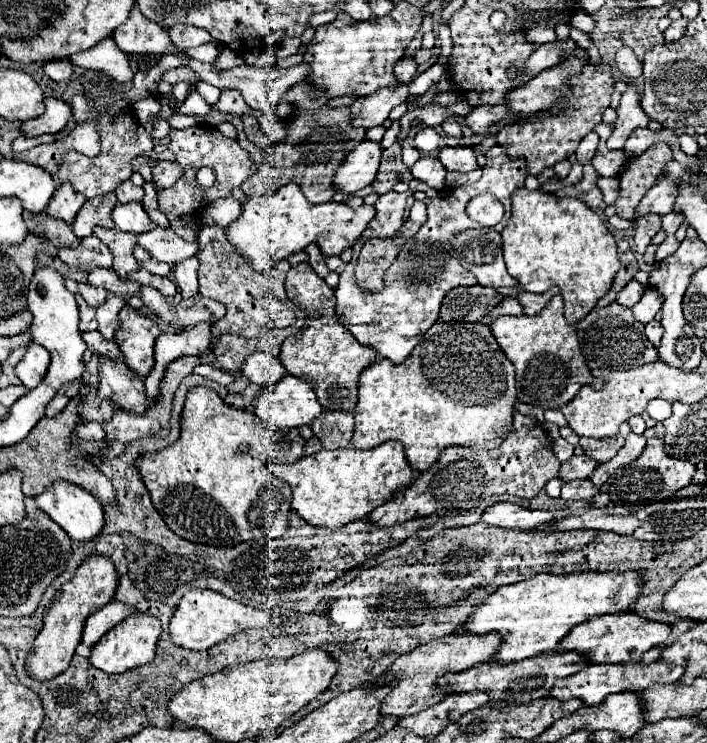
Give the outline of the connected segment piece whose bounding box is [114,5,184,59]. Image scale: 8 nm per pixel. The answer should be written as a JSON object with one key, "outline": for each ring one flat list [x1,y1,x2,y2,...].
{"outline":[[136,5,126,23,114,31,114,41,124,53,176,55,180,59,184,55,184,51,176,49,176,45,170,41,168,31,162,29,158,23,146,19]]}

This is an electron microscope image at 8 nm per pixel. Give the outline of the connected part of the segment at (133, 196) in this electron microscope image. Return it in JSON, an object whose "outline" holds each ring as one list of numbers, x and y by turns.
{"outline":[[128,179,128,181,124,181,124,183,120,183,120,185,116,187,116,197,118,197,120,203,142,201,142,197,144,197,144,189,138,187,138,185,134,185,134,183]]}

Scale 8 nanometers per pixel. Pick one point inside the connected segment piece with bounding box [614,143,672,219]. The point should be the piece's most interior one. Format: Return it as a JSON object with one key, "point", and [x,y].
{"point":[638,174]}

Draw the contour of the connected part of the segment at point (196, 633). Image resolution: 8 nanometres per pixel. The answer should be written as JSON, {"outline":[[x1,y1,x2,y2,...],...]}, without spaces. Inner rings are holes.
{"outline":[[192,589,180,599,174,617,170,619,170,639,178,647,204,651,238,631,252,629,252,627,266,627,268,623,270,623,268,615,260,609,236,603,234,599,224,597,210,589]]}

